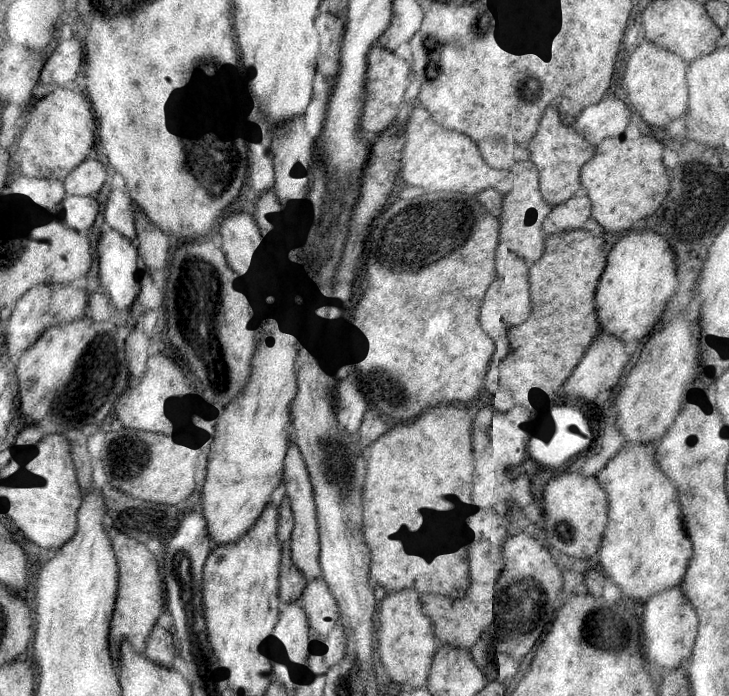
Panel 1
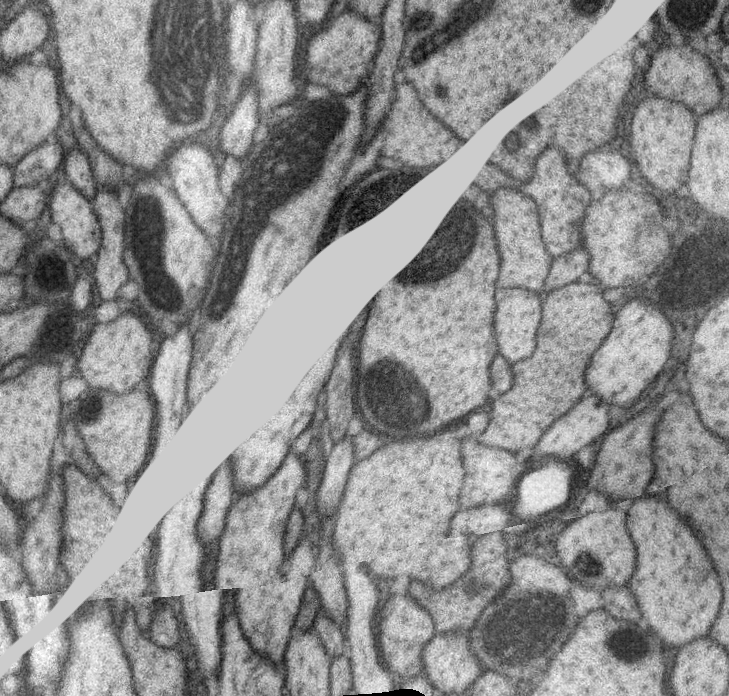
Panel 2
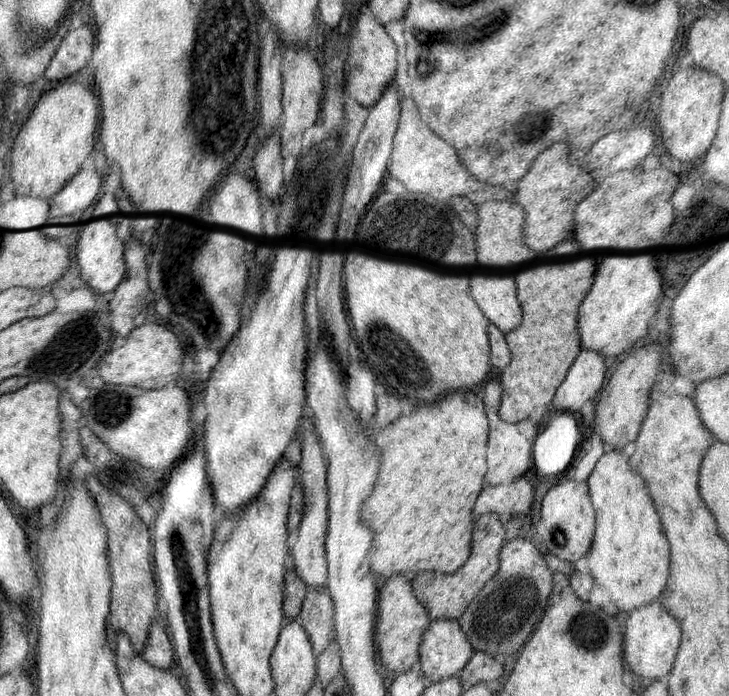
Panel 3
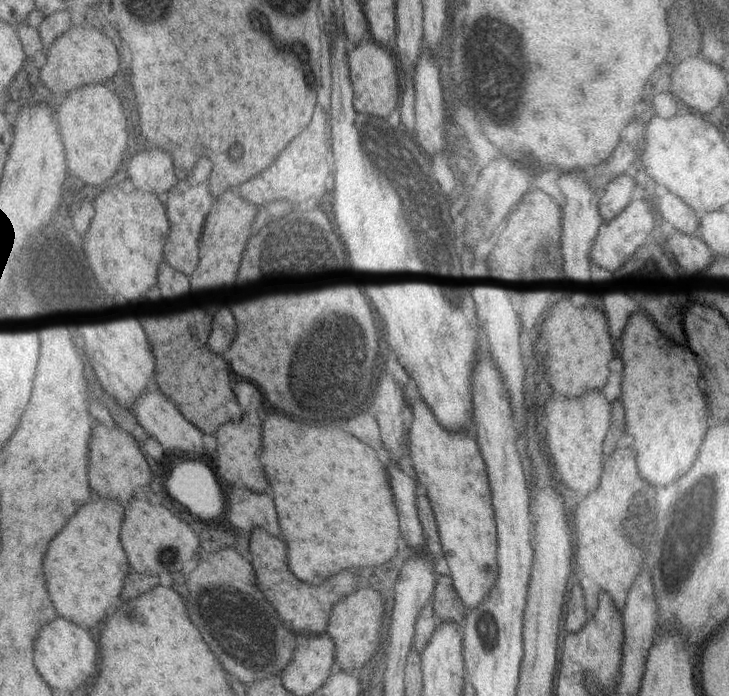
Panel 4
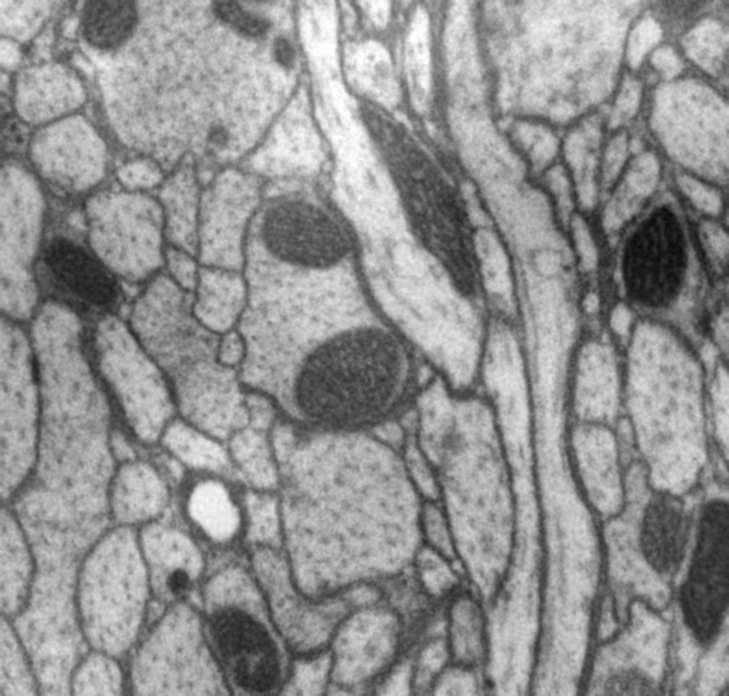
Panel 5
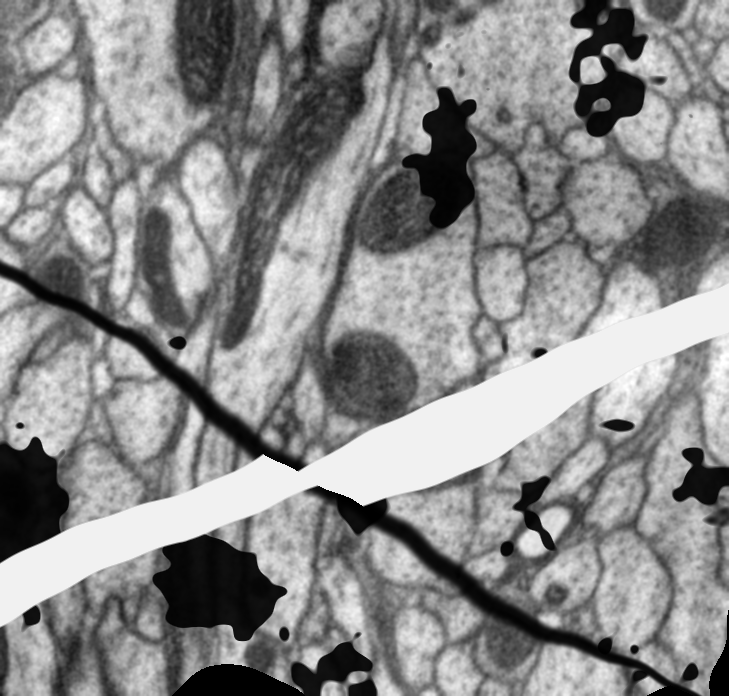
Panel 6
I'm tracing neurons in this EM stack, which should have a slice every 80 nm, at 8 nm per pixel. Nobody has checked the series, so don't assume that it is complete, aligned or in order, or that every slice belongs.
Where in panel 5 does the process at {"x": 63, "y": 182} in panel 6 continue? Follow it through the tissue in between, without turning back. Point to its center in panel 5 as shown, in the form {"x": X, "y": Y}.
{"x": 704, "y": 198}

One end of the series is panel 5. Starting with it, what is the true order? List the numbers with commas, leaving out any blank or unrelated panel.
5, 4, 6, 2, 3, 1

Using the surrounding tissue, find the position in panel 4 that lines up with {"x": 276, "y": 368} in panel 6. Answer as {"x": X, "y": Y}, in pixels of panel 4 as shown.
{"x": 414, "y": 350}

